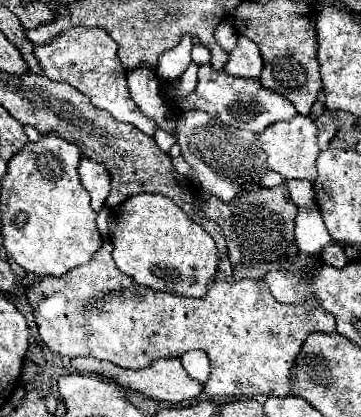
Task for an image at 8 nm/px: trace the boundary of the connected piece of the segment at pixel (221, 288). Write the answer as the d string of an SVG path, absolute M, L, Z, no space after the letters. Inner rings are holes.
M103 240L93 258L67 274L53 278L43 276L25 288L27 302L33 308L33 320L39 328L39 336L45 346L61 356L93 356L97 360L109 360L121 368L141 370L157 358L179 358L189 350L203 350L211 360L211 374L205 384L205 396L289 396L291 366L301 350L303 340L311 332L335 332L335 318L313 296L303 304L279 304L265 280L213 280L207 286L203 298L185 298L177 294L157 292L137 284L131 276L125 276L111 258L113 246Z

